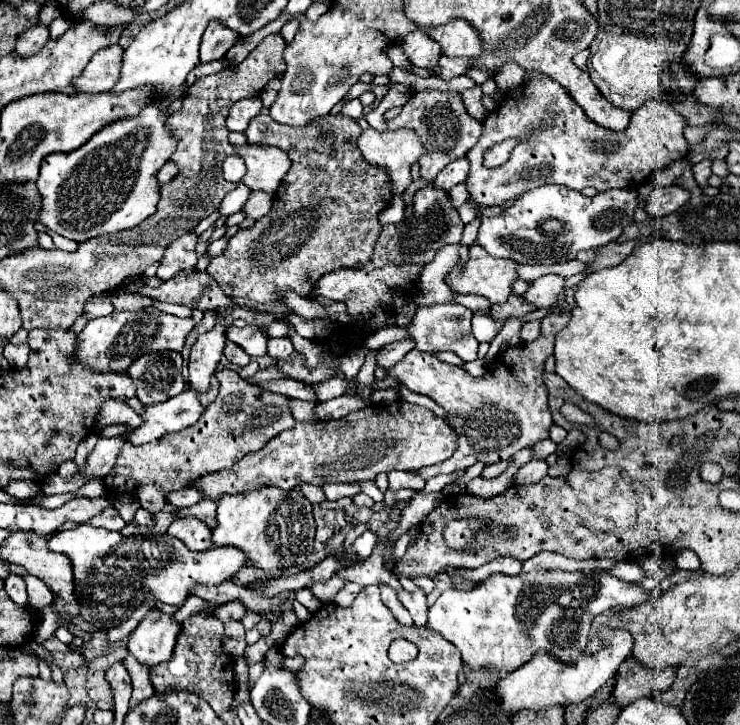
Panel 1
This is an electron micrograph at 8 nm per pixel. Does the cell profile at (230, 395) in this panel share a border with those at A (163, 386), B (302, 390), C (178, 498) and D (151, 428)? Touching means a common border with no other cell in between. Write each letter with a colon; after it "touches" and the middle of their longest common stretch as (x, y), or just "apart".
A: apart
B: touches (273, 391)
C: touches (177, 489)
D: touches (168, 433)

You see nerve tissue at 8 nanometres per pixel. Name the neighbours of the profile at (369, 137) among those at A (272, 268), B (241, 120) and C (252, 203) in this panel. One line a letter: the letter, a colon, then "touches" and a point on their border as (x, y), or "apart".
A: touches (373, 165)
B: apart
C: apart

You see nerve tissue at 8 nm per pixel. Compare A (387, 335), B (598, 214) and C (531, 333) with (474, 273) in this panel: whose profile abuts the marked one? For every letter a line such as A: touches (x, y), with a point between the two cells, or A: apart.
A: apart
B: touches (494, 255)
C: apart

